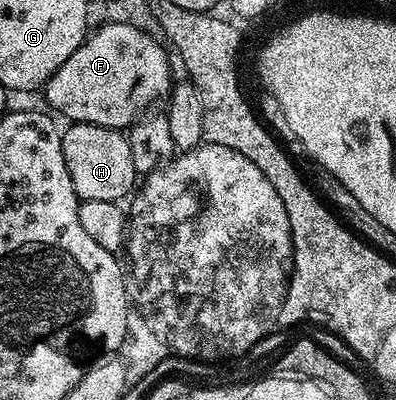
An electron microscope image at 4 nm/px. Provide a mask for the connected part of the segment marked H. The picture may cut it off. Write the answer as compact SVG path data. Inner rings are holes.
M77 122L66 128L68 130L64 129L61 134L65 168L69 168L69 180L73 180L77 196L84 202L109 200L122 203L137 186L128 135L121 130L110 130L88 122Z

